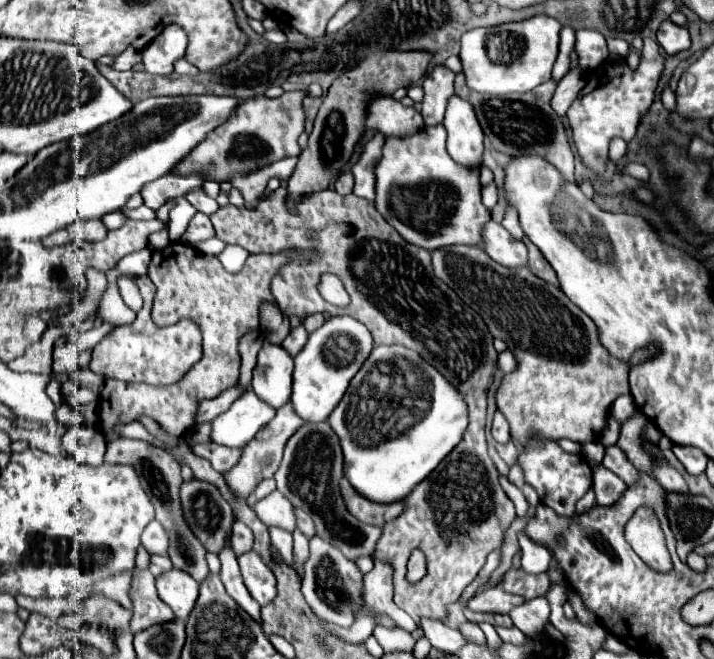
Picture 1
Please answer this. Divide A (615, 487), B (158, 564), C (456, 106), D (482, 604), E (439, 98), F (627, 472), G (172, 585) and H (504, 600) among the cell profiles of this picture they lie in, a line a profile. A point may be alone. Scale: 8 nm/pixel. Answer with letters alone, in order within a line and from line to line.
A
B
C
D H
E
F
G

